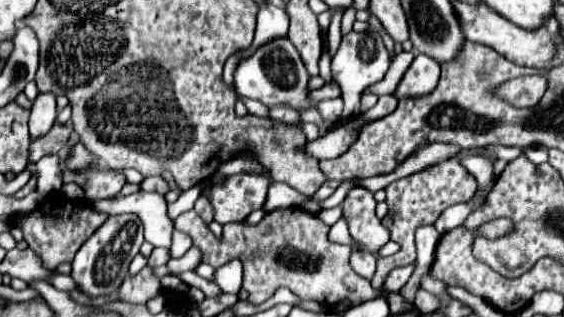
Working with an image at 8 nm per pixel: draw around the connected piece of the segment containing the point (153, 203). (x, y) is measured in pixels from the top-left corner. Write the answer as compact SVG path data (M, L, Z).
M137 191L115 199L93 200L83 197L80 201L91 205L95 211L105 211L109 215L113 215L115 209L133 211L145 225L145 241L149 241L153 247L171 247L175 225L173 219L167 215L167 203L161 193Z

